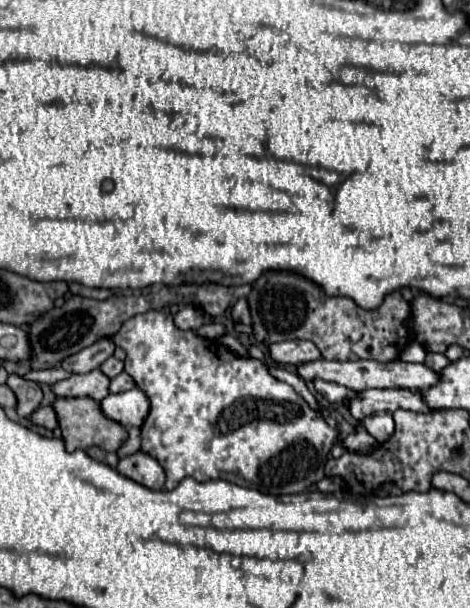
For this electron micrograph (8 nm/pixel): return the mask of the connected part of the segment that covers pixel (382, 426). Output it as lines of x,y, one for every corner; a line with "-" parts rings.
382,412
382,414
372,414
370,418
366,418
364,428
378,440
384,442
392,432
394,432
394,420
390,412

